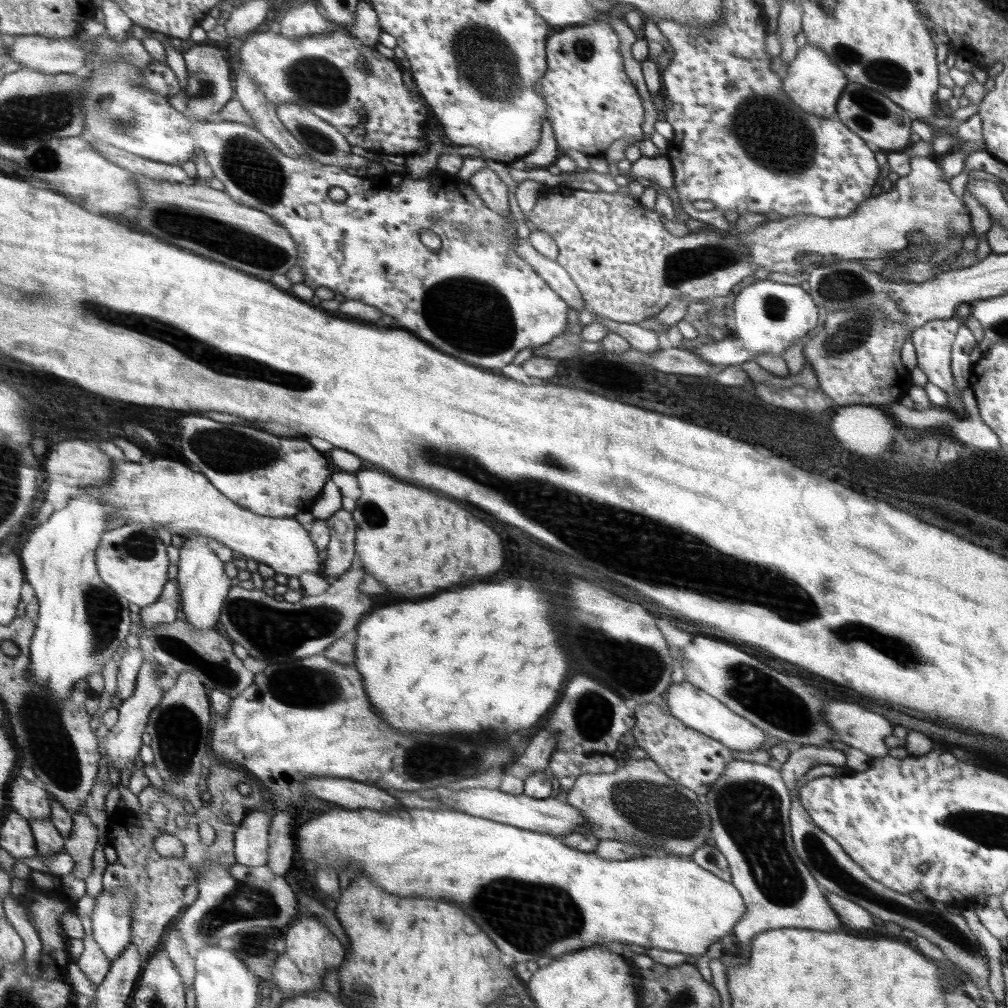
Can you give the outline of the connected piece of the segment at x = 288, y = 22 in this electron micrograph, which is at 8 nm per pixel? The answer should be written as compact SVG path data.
M305 1L294 6L280 16L276 29L284 36L302 37L330 33L340 28L334 22L328 22L317 10L314 1Z

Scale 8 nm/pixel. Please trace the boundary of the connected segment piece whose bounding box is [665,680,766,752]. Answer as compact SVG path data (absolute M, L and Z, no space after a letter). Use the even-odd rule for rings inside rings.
M688 681L672 683L666 694L666 704L670 708L672 716L683 721L688 729L695 729L696 732L704 733L714 740L719 740L728 748L737 751L754 751L761 749L764 744L766 732L759 726L755 726L746 717L738 716L732 709L729 709L723 701L719 701L703 689L696 688Z

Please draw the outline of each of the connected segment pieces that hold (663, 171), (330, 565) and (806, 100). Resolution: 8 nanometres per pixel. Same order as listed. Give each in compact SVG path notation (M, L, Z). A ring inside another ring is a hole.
M665 155L655 156L654 158L640 157L636 162L631 162L631 169L634 176L656 180L658 186L664 189L674 187L673 166Z
M344 509L336 511L326 519L330 530L330 539L325 550L324 580L331 583L345 573L356 561L357 523L352 513Z
M807 43L804 48L798 49L796 58L789 64L786 76L783 77L783 91L791 97L792 104L799 105L804 111L819 117L833 118L832 114L838 111L839 99L849 82L828 53Z

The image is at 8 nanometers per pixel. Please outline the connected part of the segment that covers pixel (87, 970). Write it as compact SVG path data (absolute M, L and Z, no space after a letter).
M85 936L85 951L79 958L78 964L82 972L90 976L92 981L101 985L112 970L113 962L103 947L95 940L95 936Z

